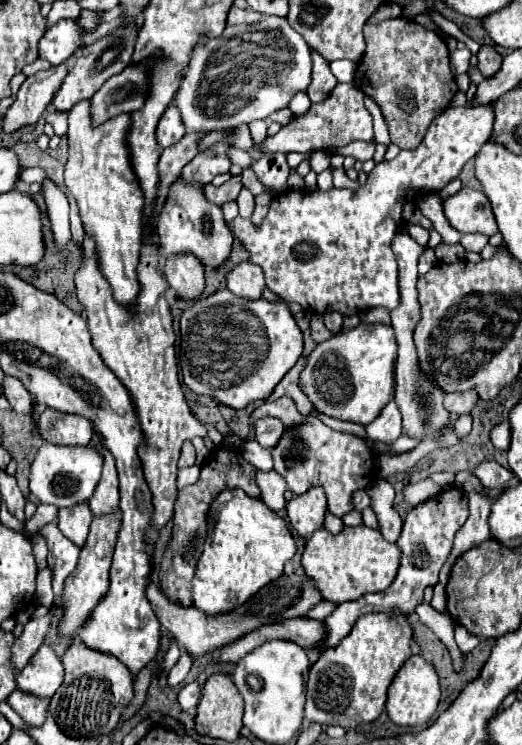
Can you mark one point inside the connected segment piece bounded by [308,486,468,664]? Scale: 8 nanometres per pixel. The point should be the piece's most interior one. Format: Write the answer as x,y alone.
429,529

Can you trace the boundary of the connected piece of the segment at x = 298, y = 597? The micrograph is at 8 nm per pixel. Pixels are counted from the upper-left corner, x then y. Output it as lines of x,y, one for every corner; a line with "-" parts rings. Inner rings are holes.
282,574
278,580
264,586
256,596
252,596
246,604
238,606
236,610
232,610
228,614
218,614
218,616
204,616
194,606
188,610
182,606
176,606
160,590
156,590
154,582
148,582
148,602
152,602
154,614
158,616
162,628
172,632
176,638
176,644
180,648
184,648
190,656
202,656
206,652
214,652
214,650
238,640
240,636
256,630
258,626
280,622
286,618
300,618
320,600
322,600
320,592
316,590
316,586
312,584
310,578
306,578
304,574
300,574
300,576

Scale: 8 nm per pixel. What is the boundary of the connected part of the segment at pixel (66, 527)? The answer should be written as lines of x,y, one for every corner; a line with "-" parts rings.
80,502
80,506
70,506
70,508
60,508
58,510
58,530
70,538
70,542
74,542
76,546
84,546
86,538
88,538
88,530
90,530
90,522
92,522
92,512
88,510
86,502

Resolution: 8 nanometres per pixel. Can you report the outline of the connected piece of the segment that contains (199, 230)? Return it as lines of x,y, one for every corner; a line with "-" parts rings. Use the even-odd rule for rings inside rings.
176,178
166,194
166,202
158,214
156,232
160,254
164,258
180,252
192,252
206,268
220,266
228,258
234,240
230,228
226,226
222,208
204,198
204,186
184,182
182,178

